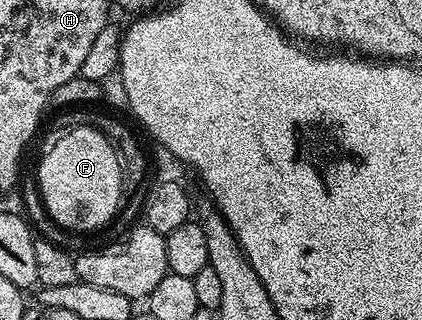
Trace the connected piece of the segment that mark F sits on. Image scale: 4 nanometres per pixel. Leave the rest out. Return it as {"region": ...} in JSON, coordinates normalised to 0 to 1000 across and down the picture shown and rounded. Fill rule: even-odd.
{"region":[[[225,394],[171,397],[147,416],[92,503],[85,550],[114,669],[171,725],[201,728],[246,706],[277,666],[294,616],[273,450]]]}

